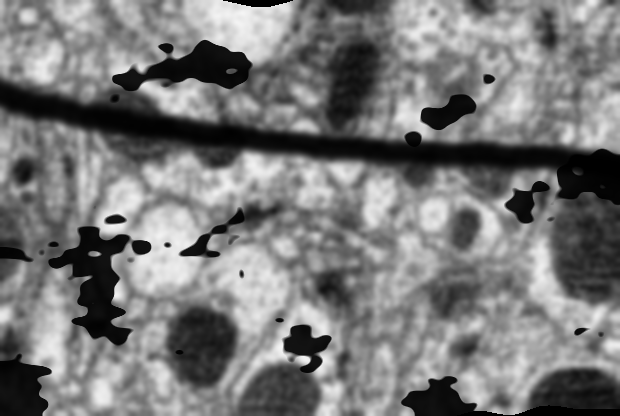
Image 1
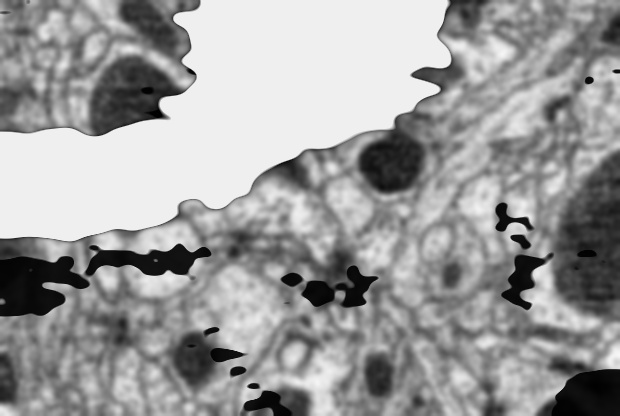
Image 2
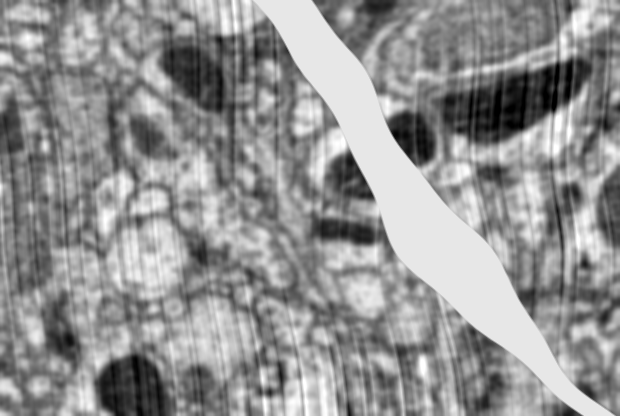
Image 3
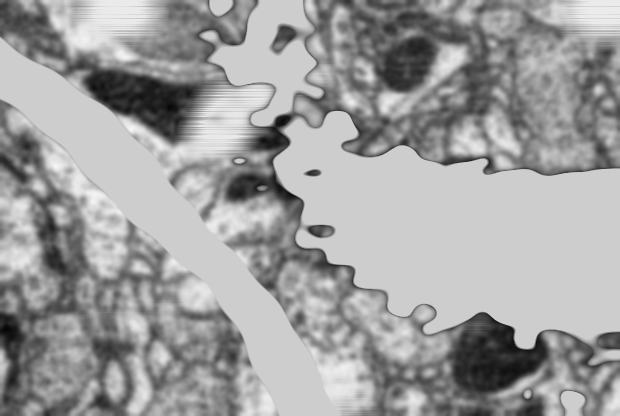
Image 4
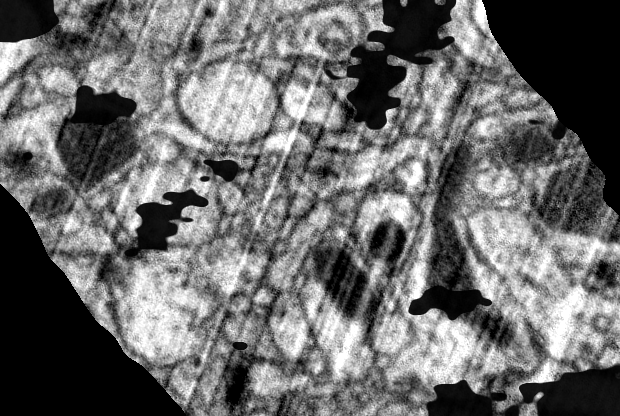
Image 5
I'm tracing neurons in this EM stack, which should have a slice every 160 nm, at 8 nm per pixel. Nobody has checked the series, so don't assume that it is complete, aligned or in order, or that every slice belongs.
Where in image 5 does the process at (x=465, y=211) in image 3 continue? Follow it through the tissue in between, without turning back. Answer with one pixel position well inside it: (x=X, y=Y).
(x=389, y=334)

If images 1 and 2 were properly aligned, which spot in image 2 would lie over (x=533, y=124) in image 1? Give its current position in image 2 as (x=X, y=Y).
(x=538, y=96)

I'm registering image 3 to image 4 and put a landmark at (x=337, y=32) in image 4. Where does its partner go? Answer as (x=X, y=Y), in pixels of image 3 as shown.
(x=277, y=57)

